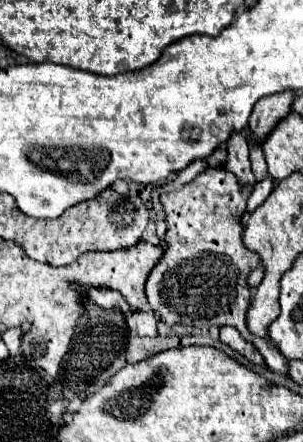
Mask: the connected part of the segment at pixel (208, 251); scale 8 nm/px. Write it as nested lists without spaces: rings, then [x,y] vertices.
[[[207,167],[191,183],[177,191],[159,195],[165,209],[165,243],[163,257],[151,269],[145,285],[151,309],[167,325],[231,325],[251,341],[263,355],[269,369],[287,373],[285,357],[275,349],[269,337],[255,337],[247,329],[247,311],[251,307],[251,287],[247,285],[249,273],[259,265],[259,253],[249,251],[241,241],[239,217],[247,211],[247,199],[253,187],[239,185],[237,177],[225,167]]]

